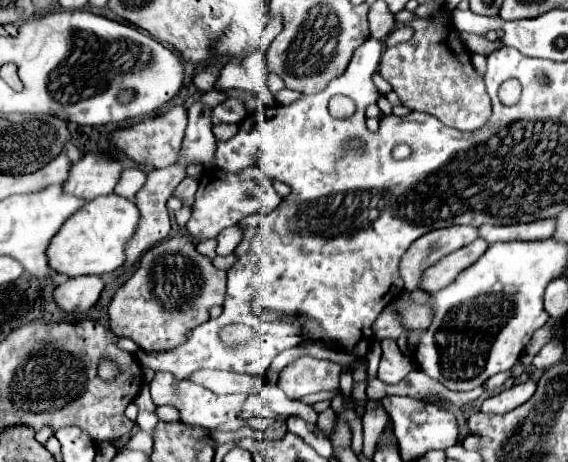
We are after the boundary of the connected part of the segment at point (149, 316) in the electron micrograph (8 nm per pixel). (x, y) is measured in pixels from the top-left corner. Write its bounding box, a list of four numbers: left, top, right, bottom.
[109,236,225,352]

